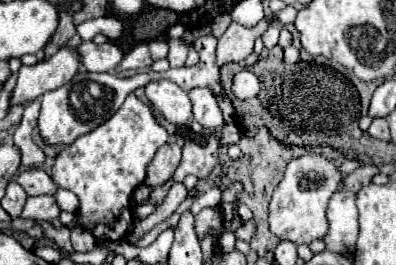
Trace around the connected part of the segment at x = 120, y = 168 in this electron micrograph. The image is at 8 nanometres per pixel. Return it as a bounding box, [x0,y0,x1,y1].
[52,94,168,240]

